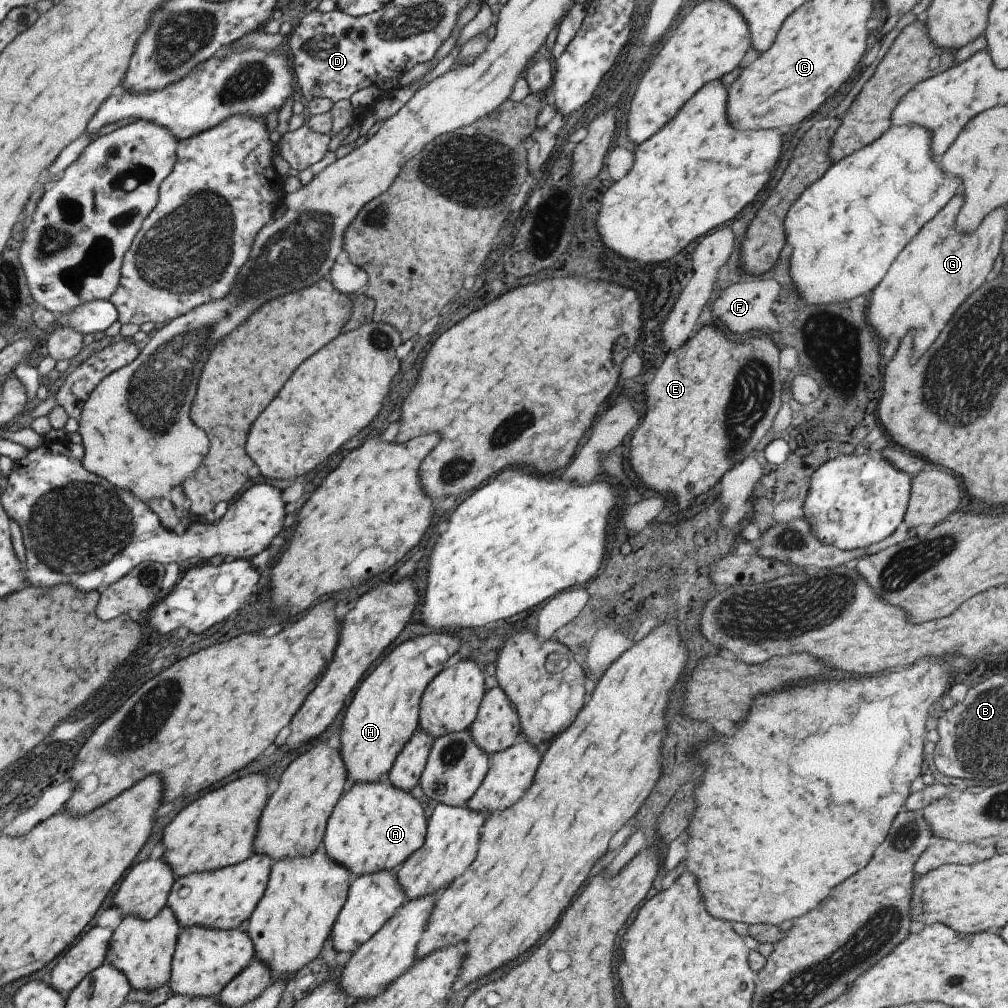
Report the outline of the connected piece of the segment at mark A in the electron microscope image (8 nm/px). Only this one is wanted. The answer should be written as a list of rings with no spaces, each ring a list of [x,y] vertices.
[[[380,781],[353,783],[327,819],[322,836],[325,856],[346,868],[352,878],[395,870],[424,843],[426,821],[421,805],[409,792]]]

